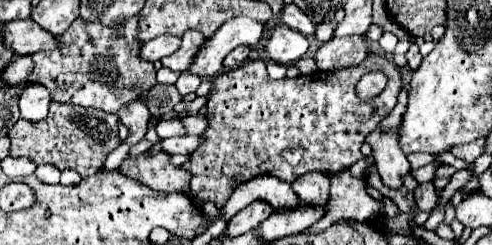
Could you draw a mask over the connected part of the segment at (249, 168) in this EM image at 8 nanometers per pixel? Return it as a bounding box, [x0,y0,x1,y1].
[182,54,402,208]

